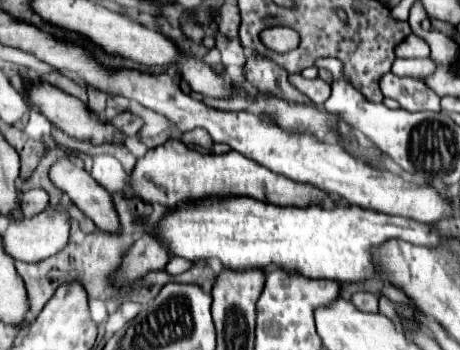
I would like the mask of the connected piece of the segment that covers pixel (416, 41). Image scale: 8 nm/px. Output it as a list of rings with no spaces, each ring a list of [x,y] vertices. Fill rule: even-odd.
[[[409,34],[397,48],[395,48],[397,58],[429,58],[429,46],[423,38]]]

